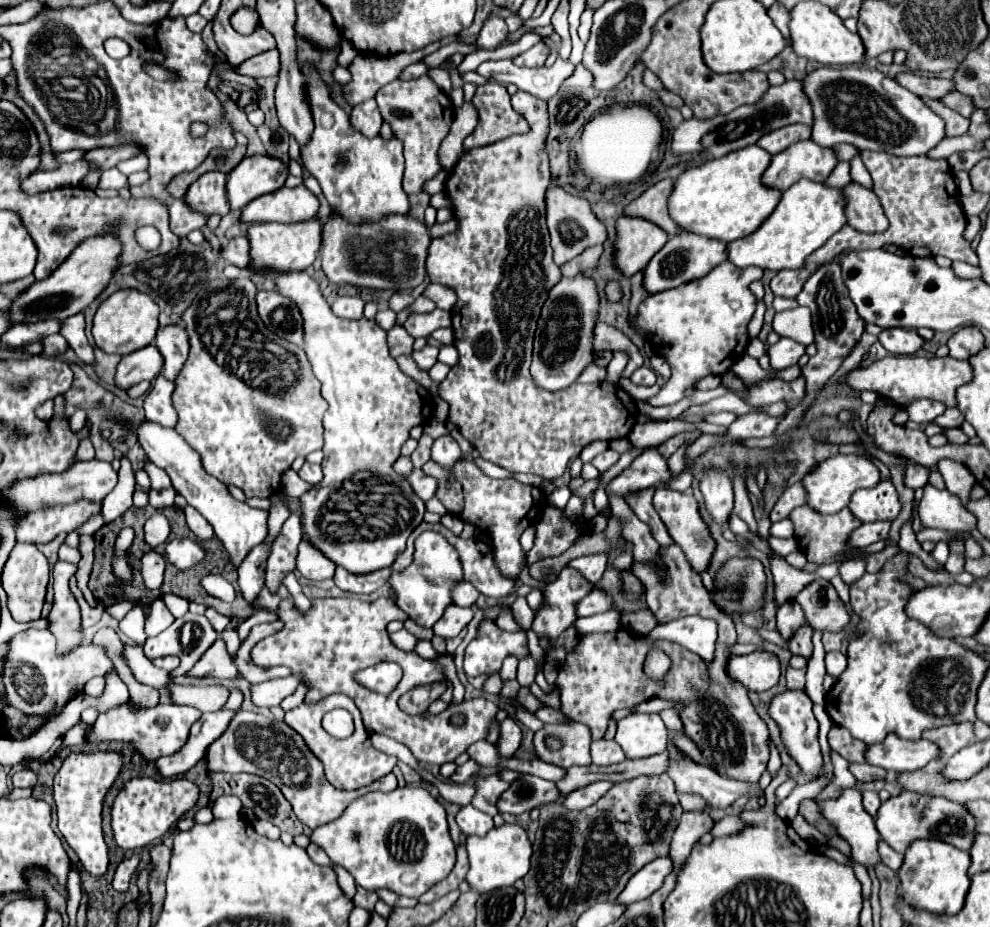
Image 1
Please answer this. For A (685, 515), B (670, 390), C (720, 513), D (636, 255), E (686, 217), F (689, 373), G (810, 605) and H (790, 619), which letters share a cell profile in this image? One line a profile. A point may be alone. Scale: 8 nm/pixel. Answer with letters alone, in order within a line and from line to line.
A
B F
C
D
E
G
H

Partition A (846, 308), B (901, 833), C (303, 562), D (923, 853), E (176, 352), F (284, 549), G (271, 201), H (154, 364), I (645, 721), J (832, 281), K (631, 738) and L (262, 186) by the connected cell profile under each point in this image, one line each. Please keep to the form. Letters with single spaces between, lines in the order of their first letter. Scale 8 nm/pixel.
A J
B
C
D
E
F
G
H
I K
L

